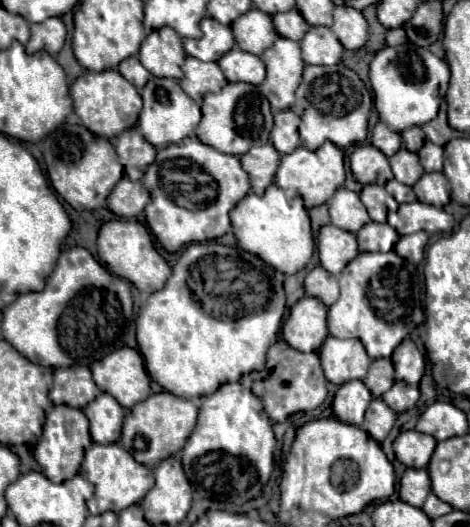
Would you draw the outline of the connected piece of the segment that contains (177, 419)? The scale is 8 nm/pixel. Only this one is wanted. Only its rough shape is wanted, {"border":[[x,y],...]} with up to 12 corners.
{"border":[[158,392],[136,404],[120,444],[144,466],[184,448],[192,400]]}

